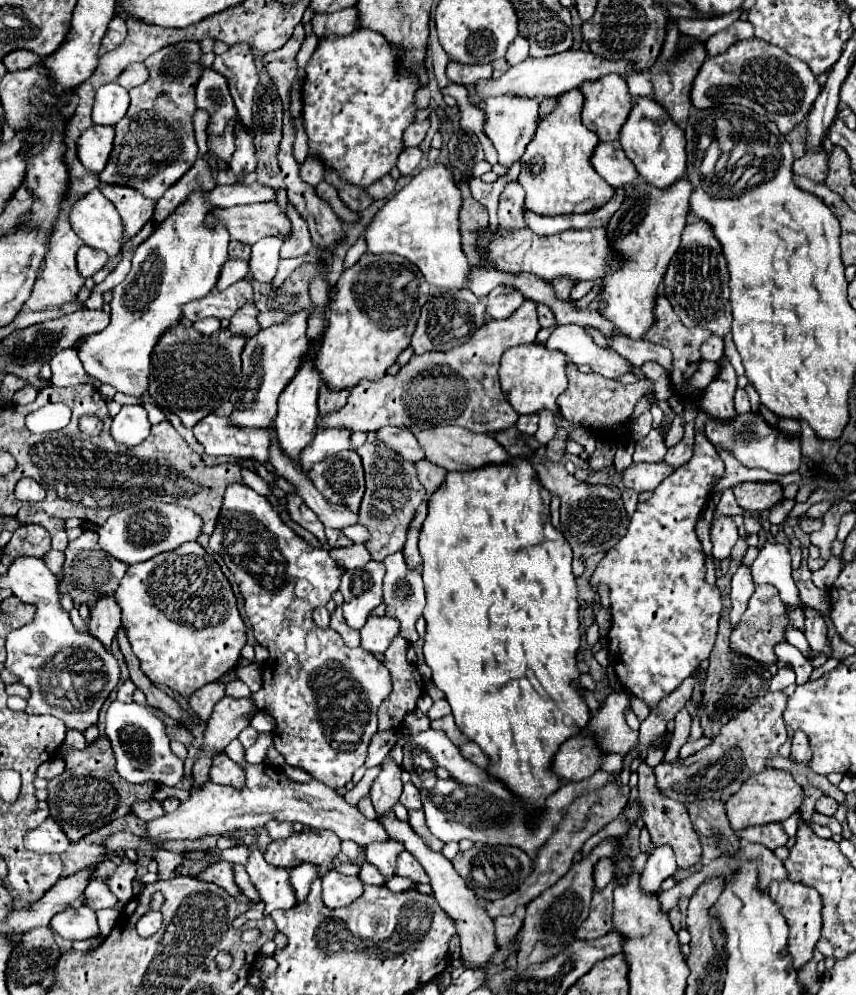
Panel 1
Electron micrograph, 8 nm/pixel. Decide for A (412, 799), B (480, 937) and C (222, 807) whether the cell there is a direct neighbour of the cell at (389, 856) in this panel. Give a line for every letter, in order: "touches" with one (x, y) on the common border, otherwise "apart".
A: apart
B: touches (399, 842)
C: touches (376, 842)

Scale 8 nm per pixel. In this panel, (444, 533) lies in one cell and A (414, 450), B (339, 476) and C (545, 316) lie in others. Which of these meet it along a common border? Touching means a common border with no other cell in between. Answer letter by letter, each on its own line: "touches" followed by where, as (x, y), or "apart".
A: apart
B: apart
C: apart

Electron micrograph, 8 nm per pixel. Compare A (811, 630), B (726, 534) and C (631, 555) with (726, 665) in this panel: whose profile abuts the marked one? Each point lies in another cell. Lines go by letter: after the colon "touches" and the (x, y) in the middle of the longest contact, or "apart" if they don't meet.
A: apart
B: touches (733, 548)
C: touches (718, 620)

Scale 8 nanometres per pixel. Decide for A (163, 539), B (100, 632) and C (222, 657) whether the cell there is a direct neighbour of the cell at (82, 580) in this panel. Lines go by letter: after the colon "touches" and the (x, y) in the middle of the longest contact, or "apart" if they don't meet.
A: touches (107, 551)
B: touches (100, 598)
C: touches (121, 579)

